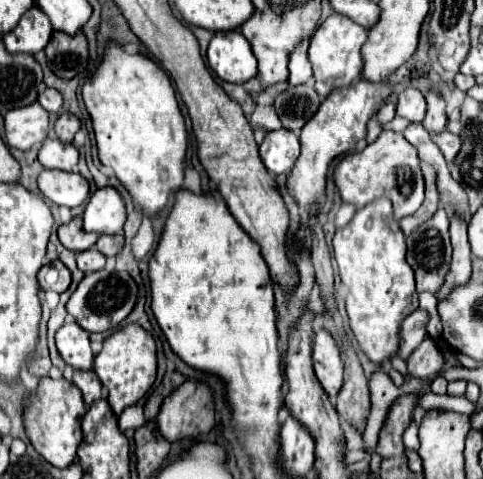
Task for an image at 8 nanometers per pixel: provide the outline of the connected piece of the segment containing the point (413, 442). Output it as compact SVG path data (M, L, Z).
M411 421L409 427L403 433L403 443L407 449L419 449L419 437L417 437L417 421Z

